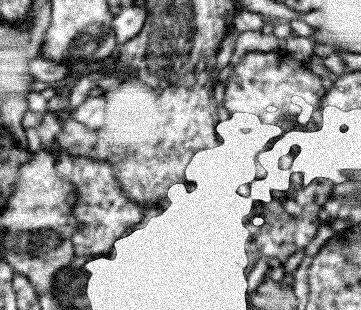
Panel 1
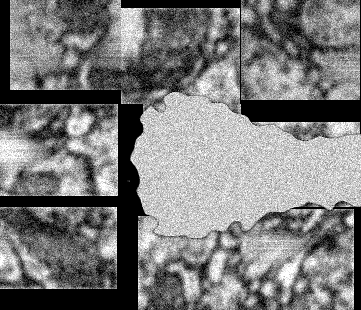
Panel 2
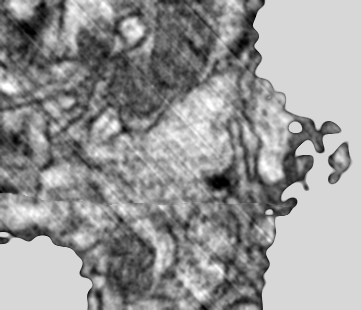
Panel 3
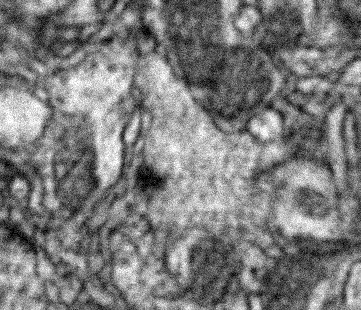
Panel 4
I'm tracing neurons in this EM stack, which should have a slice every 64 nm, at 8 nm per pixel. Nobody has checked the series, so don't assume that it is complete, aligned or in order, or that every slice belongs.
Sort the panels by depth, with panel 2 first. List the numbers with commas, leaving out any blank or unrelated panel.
2, 4, 3, 1

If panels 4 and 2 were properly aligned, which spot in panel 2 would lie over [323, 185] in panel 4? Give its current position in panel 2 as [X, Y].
[27, 169]

